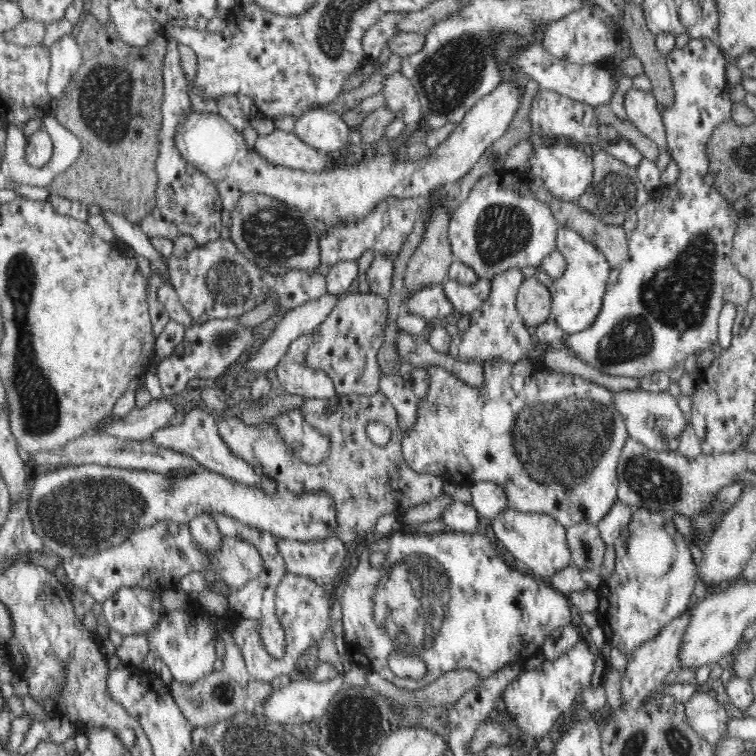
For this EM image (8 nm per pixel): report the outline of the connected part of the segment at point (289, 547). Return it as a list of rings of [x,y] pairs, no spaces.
[[[338,536],[308,542],[278,538],[277,549],[288,571],[323,586],[340,574],[348,554],[345,546]]]

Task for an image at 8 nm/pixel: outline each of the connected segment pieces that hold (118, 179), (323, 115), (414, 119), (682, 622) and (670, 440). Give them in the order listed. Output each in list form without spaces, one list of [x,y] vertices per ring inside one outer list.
[[[89,12],[84,20],[82,20],[82,24],[80,24],[80,28],[78,28],[78,36],[76,36],[76,40],[82,51],[82,62],[80,63],[79,69],[72,75],[71,81],[64,89],[62,96],[59,97],[55,109],[57,121],[80,139],[82,148],[79,157],[64,173],[56,176],[55,180],[46,187],[51,195],[64,196],[73,203],[74,201],[80,201],[80,203],[87,206],[97,205],[101,207],[102,210],[124,215],[128,221],[133,221],[136,225],[140,224],[139,219],[143,217],[143,215],[150,214],[155,208],[155,201],[157,200],[155,196],[157,190],[157,171],[155,169],[155,162],[159,155],[159,130],[160,124],[162,123],[160,104],[162,103],[165,89],[163,85],[163,64],[166,56],[168,38],[169,37],[164,33],[154,37],[143,47],[130,46],[120,39],[120,35],[118,35],[118,31],[116,30],[116,25],[114,25],[111,18],[107,23],[100,23],[100,21]]]
[[[310,109],[295,122],[296,136],[316,150],[332,156],[349,143],[348,125],[342,115],[326,109]]]
[[[395,72],[384,79],[380,92],[386,97],[387,107],[394,113],[395,118],[402,119],[411,129],[420,123],[420,97],[413,84],[401,72]]]
[[[684,611],[675,619],[668,623],[660,634],[656,635],[647,643],[640,644],[633,653],[632,659],[628,661],[627,670],[622,678],[622,706],[630,702],[633,698],[638,698],[640,701],[645,701],[647,696],[655,690],[656,686],[665,683],[667,675],[674,670],[679,664],[679,651],[682,636],[686,632],[686,626],[690,622],[691,611]]]
[[[644,389],[620,390],[613,393],[612,403],[624,417],[627,433],[630,438],[642,443],[646,448],[658,452],[676,451],[680,434],[690,423],[686,413],[680,408],[677,398],[668,390],[660,392],[648,392]]]

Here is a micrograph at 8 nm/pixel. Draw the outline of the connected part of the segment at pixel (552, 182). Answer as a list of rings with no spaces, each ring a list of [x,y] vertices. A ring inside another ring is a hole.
[[[562,140],[535,146],[527,164],[529,171],[542,178],[544,187],[560,200],[576,202],[592,186],[594,170],[591,151],[576,147],[572,142]]]

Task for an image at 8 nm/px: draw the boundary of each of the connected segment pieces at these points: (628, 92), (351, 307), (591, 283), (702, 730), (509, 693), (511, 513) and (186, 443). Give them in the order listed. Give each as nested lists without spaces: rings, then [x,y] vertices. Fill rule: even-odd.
[[[626,85],[618,95],[618,98],[623,100],[629,120],[645,136],[654,140],[659,148],[668,151],[663,118],[658,111],[657,98],[653,92]]]
[[[346,294],[332,313],[311,333],[313,342],[305,354],[310,368],[320,369],[332,379],[339,395],[372,395],[379,391],[381,370],[377,353],[384,342],[388,306],[386,298],[372,294]]]
[[[560,226],[557,230],[556,248],[566,259],[566,267],[560,278],[552,278],[544,271],[537,274],[539,281],[548,288],[551,294],[551,314],[556,319],[558,327],[564,334],[574,334],[590,328],[602,308],[603,296],[609,279],[611,266],[598,251],[598,248],[588,240],[585,240],[575,230],[566,226]]]
[[[696,692],[684,703],[686,723],[713,747],[728,738],[728,714],[720,698],[714,698],[711,692]]]
[[[578,642],[567,654],[562,654],[556,660],[545,659],[540,668],[522,671],[501,694],[512,722],[534,739],[547,736],[559,716],[562,717],[570,710],[576,696],[591,686],[596,657],[593,647]]]
[[[506,507],[491,520],[499,546],[514,557],[514,561],[538,579],[548,579],[572,564],[565,527],[546,512],[520,512]]]
[[[202,405],[194,407],[184,416],[181,421],[174,420],[164,428],[159,428],[155,433],[152,433],[151,442],[154,444],[175,450],[184,456],[194,458],[207,471],[216,472],[228,479],[250,485],[252,487],[260,487],[266,493],[277,491],[280,485],[264,475],[260,475],[254,467],[246,463],[242,458],[236,457],[224,439],[219,435],[217,422],[210,413],[206,412],[206,408]]]

